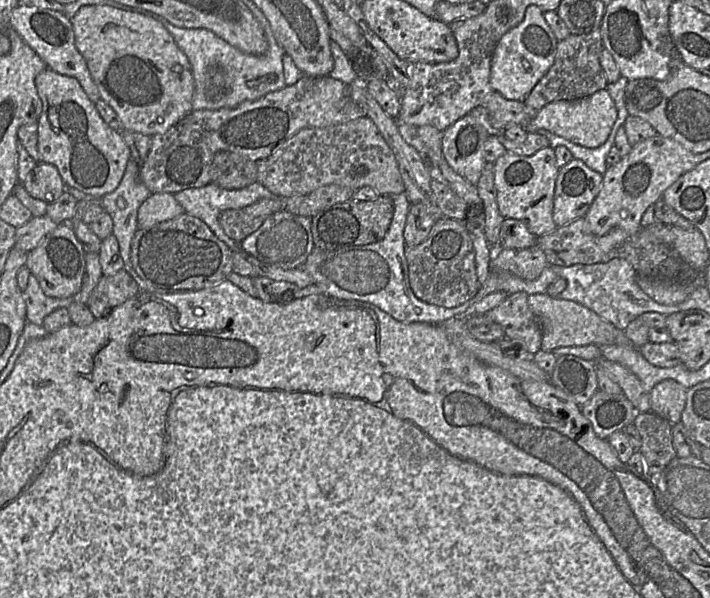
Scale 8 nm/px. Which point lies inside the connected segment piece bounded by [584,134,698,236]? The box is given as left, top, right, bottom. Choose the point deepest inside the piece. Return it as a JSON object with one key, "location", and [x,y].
{"location":[638,180]}

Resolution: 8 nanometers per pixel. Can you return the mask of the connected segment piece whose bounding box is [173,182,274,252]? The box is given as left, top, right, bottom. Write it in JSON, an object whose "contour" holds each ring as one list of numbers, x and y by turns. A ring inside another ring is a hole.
{"contour":[[255,182,241,189,228,190,209,183,203,187,189,188,173,194,186,214,202,220,233,252,239,243,231,239,219,224,219,216,225,210,240,209,263,198,272,198,264,184]]}

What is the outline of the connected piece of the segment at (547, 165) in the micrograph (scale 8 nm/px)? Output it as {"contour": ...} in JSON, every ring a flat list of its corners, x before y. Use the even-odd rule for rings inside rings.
{"contour":[[546,147,531,156,505,153,494,163,494,185,497,191,499,212,505,219,516,219,524,222,535,236,542,237,558,227,553,220,555,183,560,168,556,163,555,149]]}

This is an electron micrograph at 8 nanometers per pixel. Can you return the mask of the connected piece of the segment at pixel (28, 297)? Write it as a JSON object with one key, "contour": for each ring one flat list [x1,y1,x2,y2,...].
{"contour":[[32,274,29,276,27,288,23,291,23,299,26,304,27,322,39,326,53,311,58,308,68,308,74,302,73,297,59,299,46,296]]}

